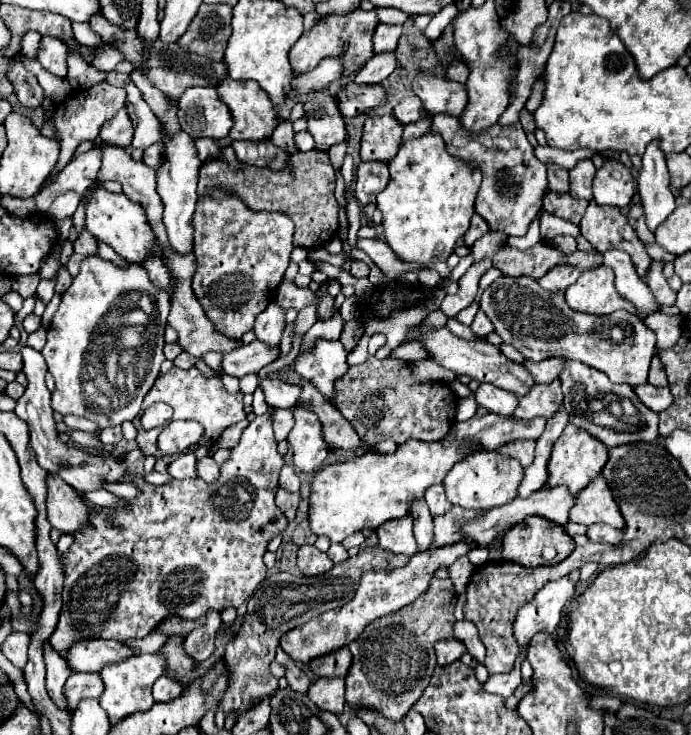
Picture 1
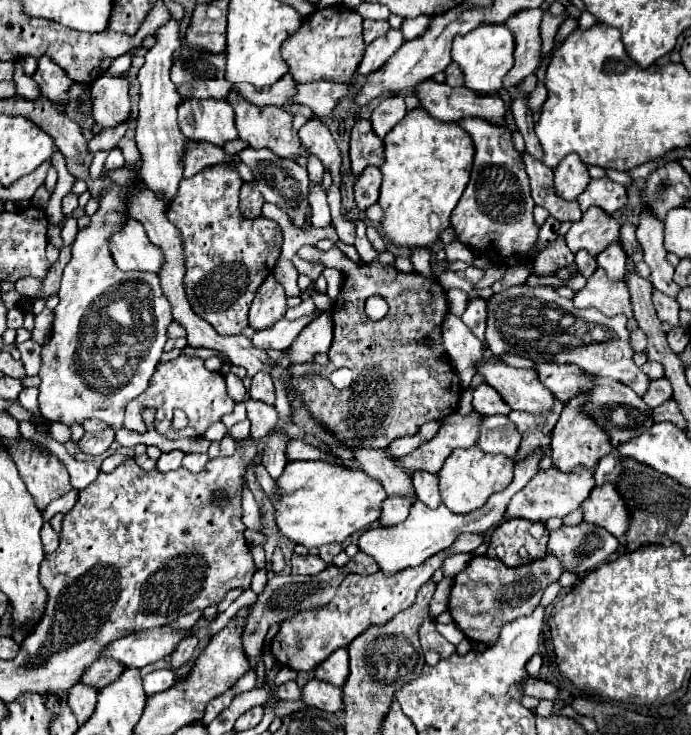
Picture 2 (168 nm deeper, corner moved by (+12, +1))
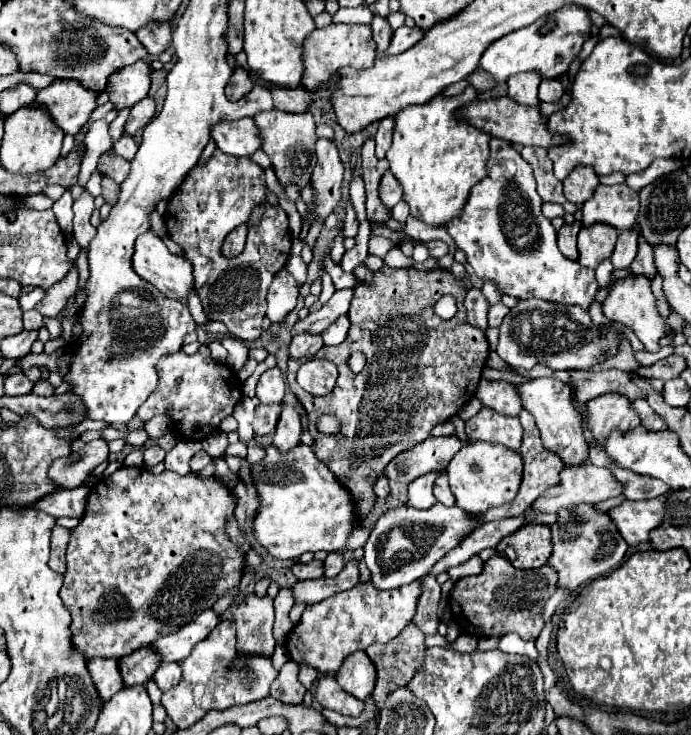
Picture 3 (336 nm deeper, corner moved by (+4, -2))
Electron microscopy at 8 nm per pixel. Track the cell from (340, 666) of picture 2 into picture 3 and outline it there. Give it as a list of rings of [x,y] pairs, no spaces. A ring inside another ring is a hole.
[[[356,651],[356,655],[348,655],[348,659],[344,659],[336,673],[336,681],[346,693],[364,701],[376,683],[376,669],[364,651]]]

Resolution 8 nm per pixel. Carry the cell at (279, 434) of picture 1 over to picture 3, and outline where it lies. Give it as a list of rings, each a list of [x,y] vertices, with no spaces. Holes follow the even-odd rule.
[[[258,405],[256,407],[256,417],[254,417],[254,433],[256,435],[270,435],[276,429],[276,423],[280,419],[282,407],[280,405]]]

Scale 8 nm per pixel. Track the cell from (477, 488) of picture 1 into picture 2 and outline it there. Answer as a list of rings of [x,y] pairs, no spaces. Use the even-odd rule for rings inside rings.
[[[472,446],[468,450],[456,450],[452,452],[452,456],[448,456],[442,470],[438,472],[442,502],[444,506],[450,508],[450,512],[456,514],[472,512],[480,508],[488,500],[488,496],[502,492],[512,482],[512,476],[514,476],[514,462],[508,456],[486,454],[478,446]]]

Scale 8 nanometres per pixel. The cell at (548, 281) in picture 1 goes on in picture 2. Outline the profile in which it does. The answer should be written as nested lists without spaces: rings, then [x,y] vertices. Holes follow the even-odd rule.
[[[558,234],[558,238],[554,242],[550,242],[538,256],[536,256],[536,274],[540,276],[552,276],[552,272],[556,268],[564,268],[570,262],[574,262],[574,256],[570,252],[570,248],[564,242],[564,236]]]

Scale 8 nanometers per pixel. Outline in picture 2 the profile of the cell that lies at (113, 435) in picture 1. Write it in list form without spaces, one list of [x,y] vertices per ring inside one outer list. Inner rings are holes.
[[[108,428],[104,432],[84,432],[84,436],[78,440],[78,446],[82,452],[90,456],[98,456],[110,448],[114,442],[114,430]]]

